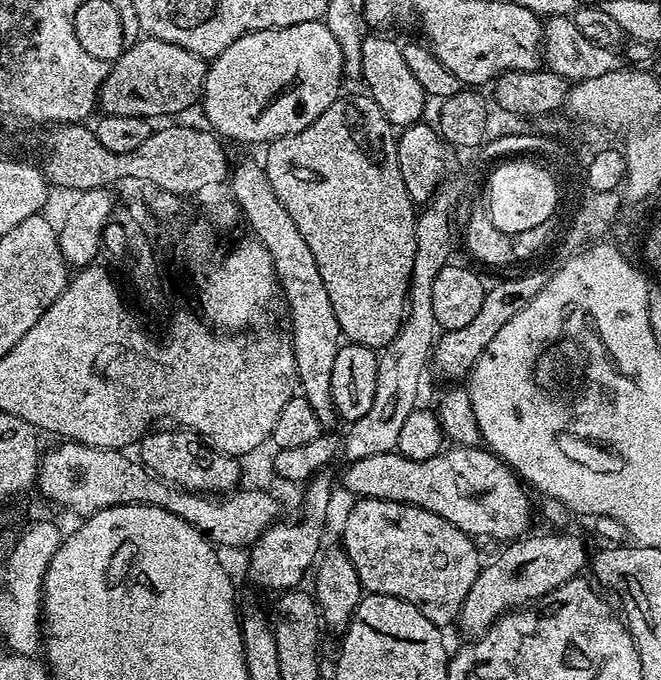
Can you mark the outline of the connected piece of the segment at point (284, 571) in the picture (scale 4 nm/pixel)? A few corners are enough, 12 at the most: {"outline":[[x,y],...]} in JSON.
{"outline":[[332,480],[307,481],[304,520],[271,524],[250,545],[248,572],[279,594],[321,555]]}

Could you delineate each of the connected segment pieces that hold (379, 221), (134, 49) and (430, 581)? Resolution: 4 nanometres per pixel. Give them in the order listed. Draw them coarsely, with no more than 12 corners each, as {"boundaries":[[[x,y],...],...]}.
{"boundaries":[[[344,94],[264,173],[341,337],[404,325],[418,208],[392,124]],[[138,38],[111,61],[103,115],[172,116],[201,103],[209,61]],[[360,498],[342,550],[361,589],[455,625],[477,541],[413,504]]]}

